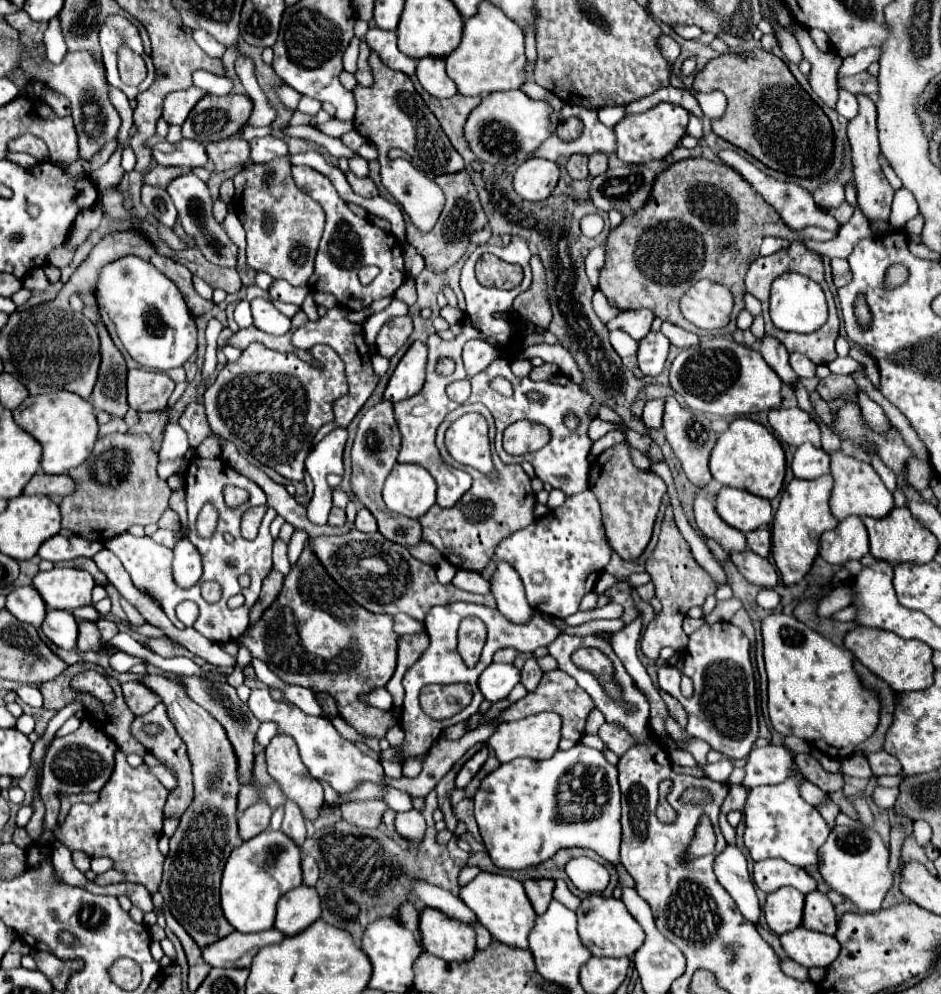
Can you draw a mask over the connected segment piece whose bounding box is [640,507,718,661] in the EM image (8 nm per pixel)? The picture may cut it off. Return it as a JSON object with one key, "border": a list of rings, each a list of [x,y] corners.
{"border":[[[666,507],[662,531],[660,531],[660,541],[658,541],[654,553],[650,555],[650,559],[646,561],[646,571],[650,573],[652,583],[656,585],[656,597],[662,603],[662,613],[644,631],[642,641],[640,641],[640,649],[648,659],[656,661],[662,647],[672,647],[676,651],[682,651],[686,647],[688,635],[684,633],[682,621],[684,621],[688,609],[702,605],[704,599],[708,595],[714,595],[718,587],[710,579],[710,575],[692,557],[690,545],[686,543],[686,539],[682,537],[680,529],[674,523],[674,509],[672,507]]]}

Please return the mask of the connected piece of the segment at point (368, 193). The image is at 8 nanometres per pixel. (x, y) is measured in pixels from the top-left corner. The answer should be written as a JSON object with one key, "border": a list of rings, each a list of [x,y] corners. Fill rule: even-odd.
{"border":[[[346,175],[346,179],[348,179],[348,183],[352,185],[352,189],[358,193],[358,195],[362,195],[362,197],[376,197],[376,195],[380,195],[378,193],[378,187],[374,185],[374,181],[372,179],[356,179],[354,175]]]}

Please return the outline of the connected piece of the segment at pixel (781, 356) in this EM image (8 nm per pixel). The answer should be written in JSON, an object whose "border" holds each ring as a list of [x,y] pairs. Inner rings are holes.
{"border":[[[764,337],[762,339],[762,347],[760,347],[762,357],[766,359],[766,363],[778,373],[778,377],[782,379],[782,383],[786,383],[788,387],[794,387],[794,383],[800,381],[800,377],[792,371],[790,361],[788,361],[788,353],[784,349],[784,345],[778,339],[772,337]]]}

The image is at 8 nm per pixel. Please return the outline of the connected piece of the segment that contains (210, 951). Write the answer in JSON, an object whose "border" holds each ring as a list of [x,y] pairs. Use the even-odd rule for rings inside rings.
{"border":[[[276,929],[260,933],[230,933],[228,937],[202,949],[202,959],[210,967],[250,967],[252,957],[266,945],[280,943],[284,935]]]}

